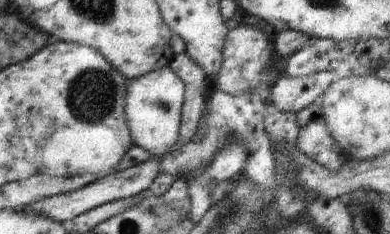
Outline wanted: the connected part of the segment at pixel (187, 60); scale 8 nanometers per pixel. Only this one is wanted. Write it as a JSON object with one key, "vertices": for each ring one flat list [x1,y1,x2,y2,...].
{"vertices":[[186,53,175,54,168,67,173,69,173,73,185,83,185,103,183,103,181,113,180,135,177,143,169,149,171,153,183,143,189,143,191,137,197,133,209,93,207,89,209,79,205,71]]}

